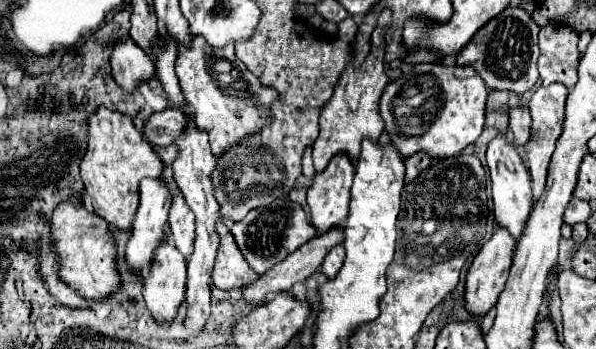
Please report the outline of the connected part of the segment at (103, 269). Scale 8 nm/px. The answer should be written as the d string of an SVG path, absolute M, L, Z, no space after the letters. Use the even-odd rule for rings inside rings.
M61 203L51 219L53 249L59 255L59 277L73 289L81 291L83 297L99 299L109 295L119 285L119 275L115 271L115 241L107 231L107 223L93 215L85 207L75 207L73 203Z

